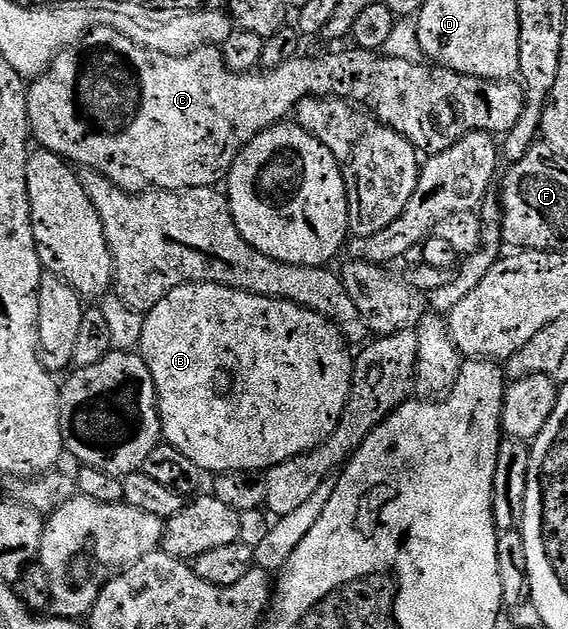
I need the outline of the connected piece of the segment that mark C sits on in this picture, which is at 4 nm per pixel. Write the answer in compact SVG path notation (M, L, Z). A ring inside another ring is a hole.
M94 27L86 35L81 36L78 43L72 43L70 47L61 51L59 56L51 62L51 66L30 84L27 92L27 108L29 109L31 134L34 142L42 150L60 155L68 164L79 169L96 171L97 174L104 175L106 179L113 181L113 185L121 188L122 191L142 193L152 189L156 191L184 191L194 187L215 187L222 184L230 175L235 158L245 150L249 141L253 141L253 137L257 137L265 129L274 127L276 123L284 122L302 99L312 97L346 99L348 103L356 104L374 115L380 123L386 125L388 132L394 133L396 131L397 134L404 135L417 150L427 151L426 153L449 149L457 140L465 138L471 131L506 133L509 129L513 129L513 125L517 125L517 121L521 117L523 88L518 82L478 79L472 75L462 75L456 71L450 71L448 67L428 65L426 62L397 61L379 51L352 50L343 51L340 55L323 55L320 59L296 57L275 70L260 70L258 73L239 75L227 68L223 60L223 52L219 47L202 47L187 55L163 55L159 51L154 51L152 47L142 47L112 27Z

